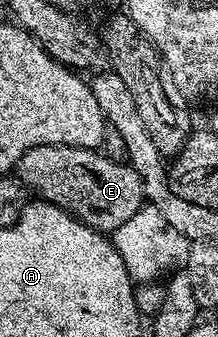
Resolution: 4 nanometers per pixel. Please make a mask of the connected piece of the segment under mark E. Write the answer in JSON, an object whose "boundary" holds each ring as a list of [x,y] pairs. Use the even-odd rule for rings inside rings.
{"boundary":[[[71,145],[32,147],[19,159],[16,177],[25,188],[27,185],[35,189],[41,200],[52,202],[103,235],[113,234],[120,223],[128,223],[128,219],[132,219],[132,215],[136,215],[144,204],[140,175],[136,175],[126,161],[111,161],[98,149],[81,149]]]}

